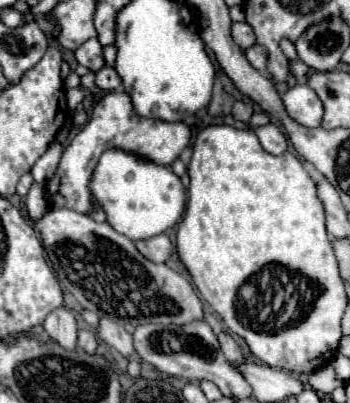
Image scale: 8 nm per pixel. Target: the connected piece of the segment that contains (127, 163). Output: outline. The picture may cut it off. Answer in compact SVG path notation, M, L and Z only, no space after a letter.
M109 148L101 154L91 176L91 192L97 206L103 208L107 216L107 224L131 240L147 240L151 236L157 236L173 228L185 210L185 188L179 176L169 166L159 166L153 160L147 160L139 154L133 154L121 148Z

